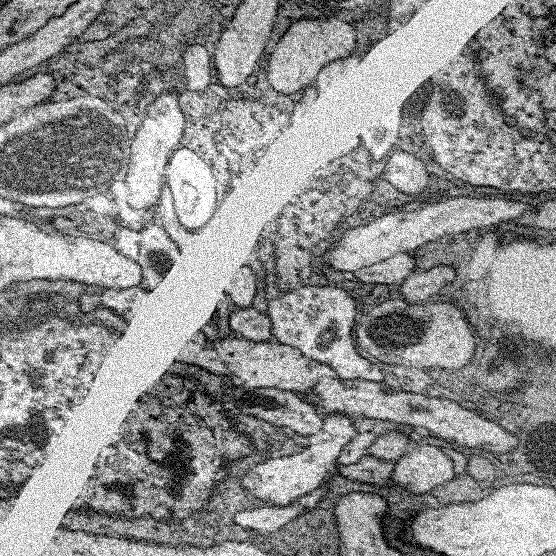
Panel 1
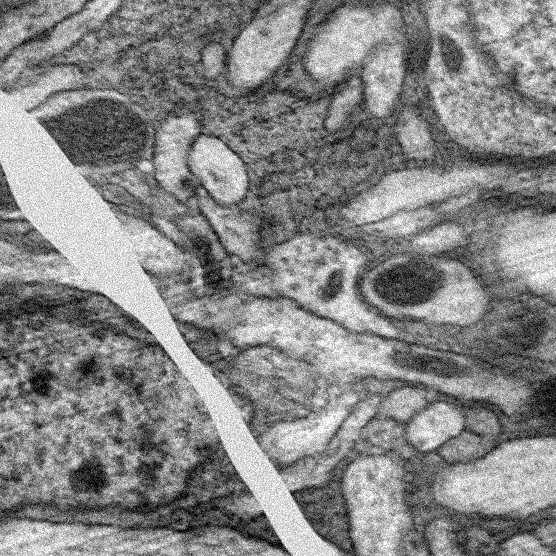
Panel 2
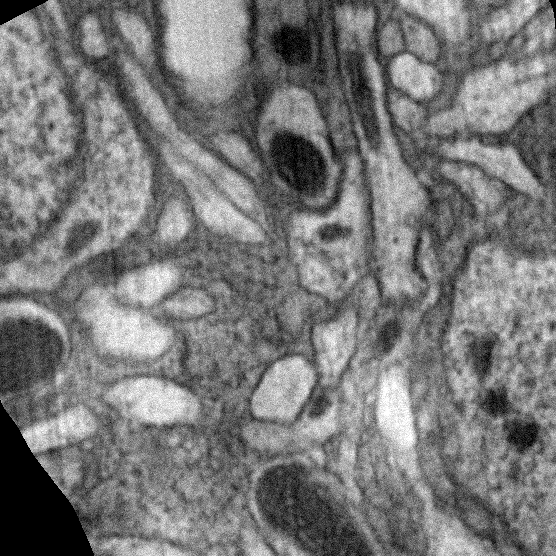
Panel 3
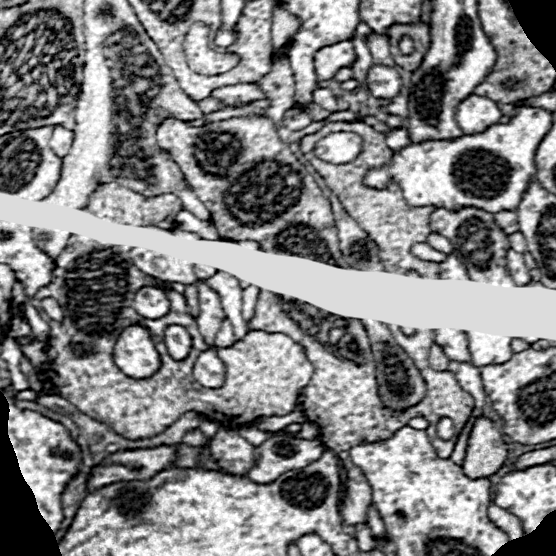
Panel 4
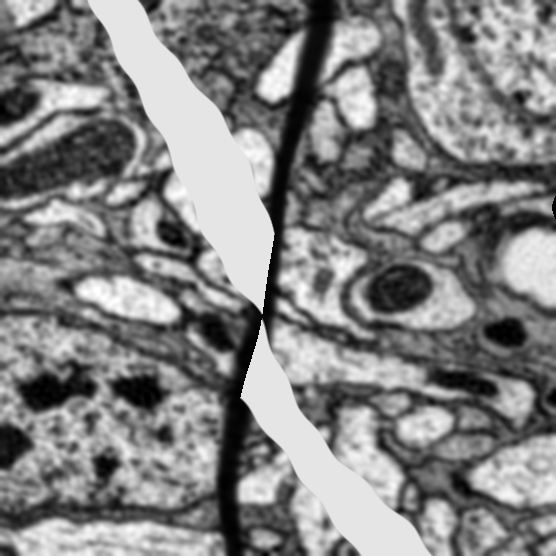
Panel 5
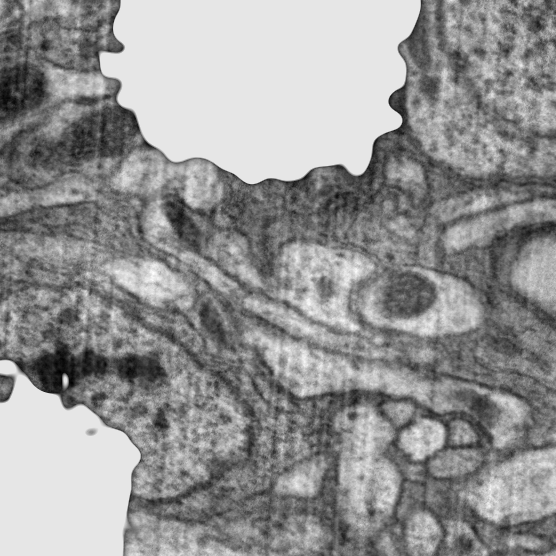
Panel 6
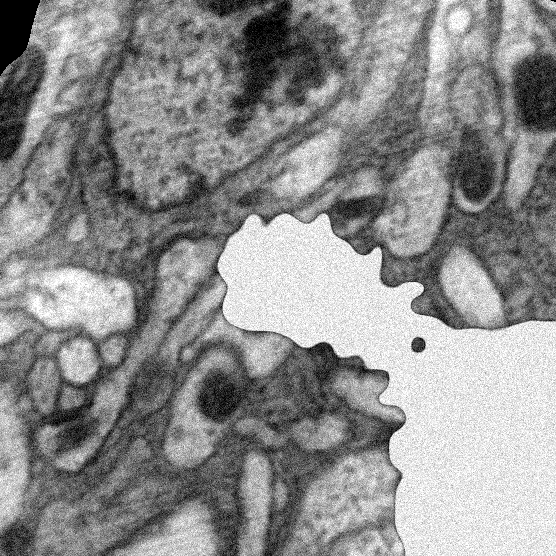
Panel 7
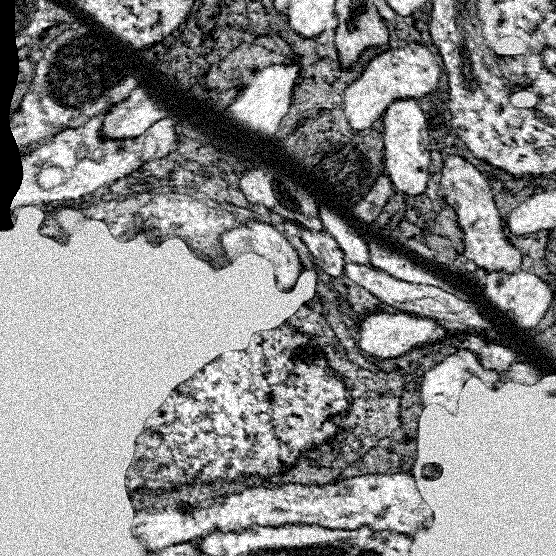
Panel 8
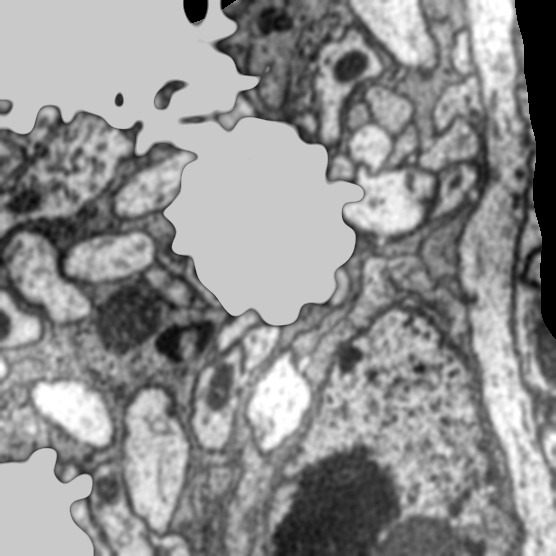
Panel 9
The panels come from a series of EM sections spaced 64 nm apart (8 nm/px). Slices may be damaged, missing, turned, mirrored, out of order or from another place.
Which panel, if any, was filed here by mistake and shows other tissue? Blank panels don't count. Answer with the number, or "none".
4

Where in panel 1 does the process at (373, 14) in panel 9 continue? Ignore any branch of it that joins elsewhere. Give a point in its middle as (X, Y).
(515, 525)

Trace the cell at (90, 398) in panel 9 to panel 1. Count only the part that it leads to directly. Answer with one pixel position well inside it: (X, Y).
(243, 42)

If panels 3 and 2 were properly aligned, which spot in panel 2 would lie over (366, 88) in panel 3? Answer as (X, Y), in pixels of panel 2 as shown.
(451, 374)

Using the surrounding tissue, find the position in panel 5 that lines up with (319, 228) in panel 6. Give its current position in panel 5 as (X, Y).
(332, 213)

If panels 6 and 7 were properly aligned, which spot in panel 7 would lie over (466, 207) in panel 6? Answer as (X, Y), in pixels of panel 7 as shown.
(281, 479)

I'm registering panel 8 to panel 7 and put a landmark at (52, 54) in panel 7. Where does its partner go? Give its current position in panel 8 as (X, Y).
(232, 547)

